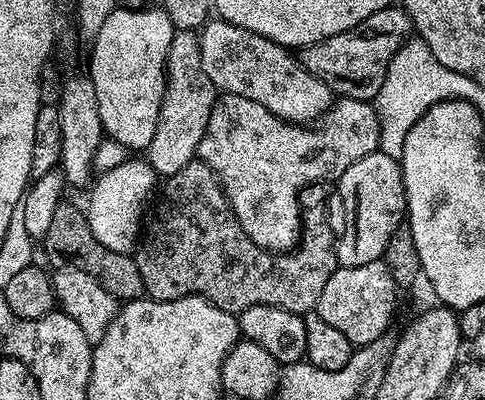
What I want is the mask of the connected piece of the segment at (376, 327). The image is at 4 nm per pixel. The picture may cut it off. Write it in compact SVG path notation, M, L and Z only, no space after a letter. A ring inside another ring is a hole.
M382 259L368 261L368 265L339 267L332 277L328 277L328 285L324 285L324 293L320 293L316 313L339 333L344 333L344 337L348 337L355 348L367 347L391 330L390 322L398 307L398 294L399 288Z

